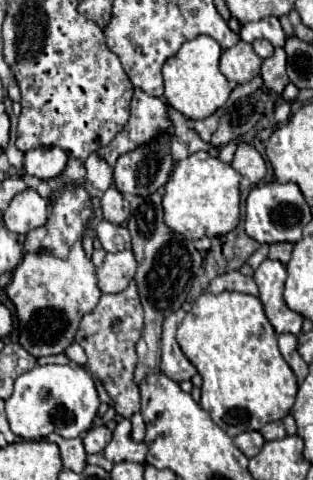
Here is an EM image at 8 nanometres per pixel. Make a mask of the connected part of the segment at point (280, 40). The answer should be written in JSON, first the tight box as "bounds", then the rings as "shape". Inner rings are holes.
{"bounds":[241,17,285,47],"shape":[[[267,17],[255,23],[245,23],[241,29],[241,39],[247,43],[253,43],[255,39],[267,39],[273,47],[285,45],[285,33],[277,17]]]}

